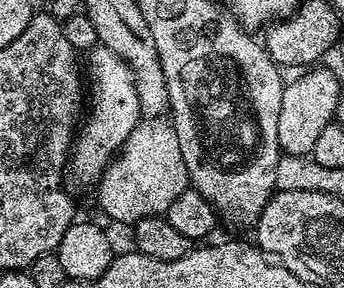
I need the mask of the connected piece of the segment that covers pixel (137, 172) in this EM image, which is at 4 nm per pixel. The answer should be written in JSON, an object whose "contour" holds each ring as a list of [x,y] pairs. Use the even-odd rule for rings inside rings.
{"contour":[[[164,119],[141,123],[109,161],[98,182],[100,209],[112,221],[135,223],[143,217],[167,214],[170,203],[174,203],[174,199],[178,199],[178,195],[182,195],[189,185],[182,147],[171,124]]]}

